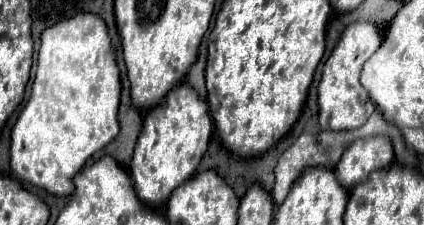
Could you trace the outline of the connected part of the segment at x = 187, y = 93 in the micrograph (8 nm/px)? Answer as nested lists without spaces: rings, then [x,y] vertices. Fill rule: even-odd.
[[[180,84],[174,90],[170,90],[164,102],[160,102],[160,106],[146,116],[144,130],[138,136],[134,148],[134,156],[130,162],[130,176],[134,180],[138,198],[152,206],[166,204],[172,190],[178,188],[184,180],[188,180],[196,172],[208,148],[210,132],[212,122],[208,116],[208,106],[198,98],[196,90],[190,88],[188,84]]]

